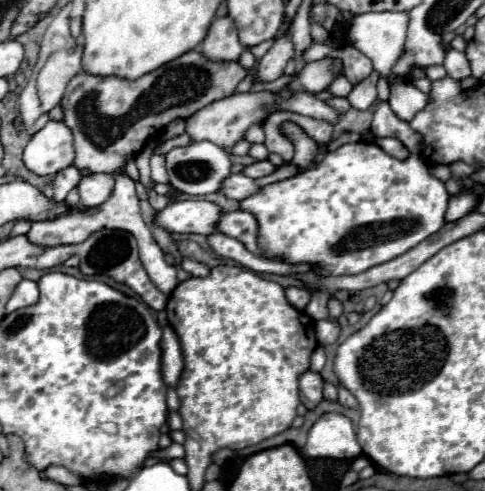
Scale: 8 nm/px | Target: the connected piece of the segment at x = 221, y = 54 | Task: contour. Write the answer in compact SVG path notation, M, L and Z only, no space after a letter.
M215 18L209 34L201 42L199 52L207 60L239 60L241 56L241 44L237 40L237 30L231 18Z

